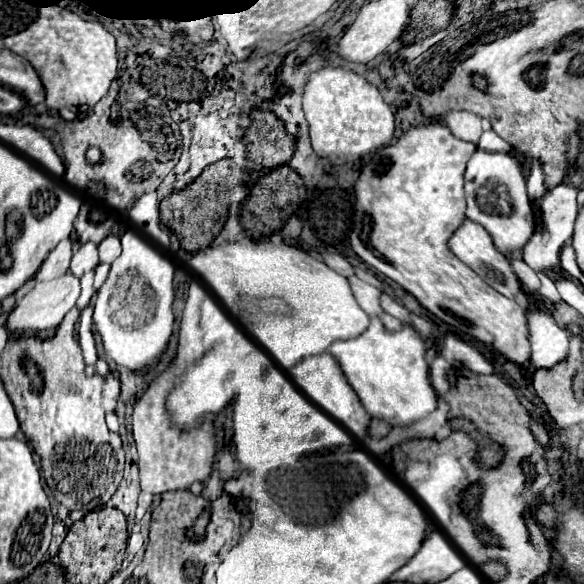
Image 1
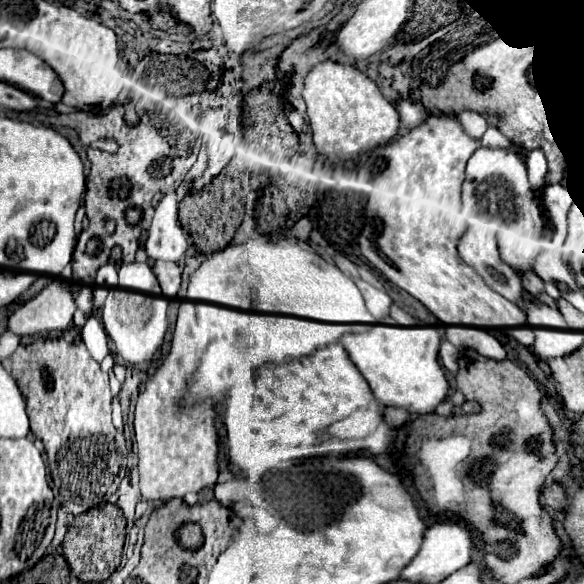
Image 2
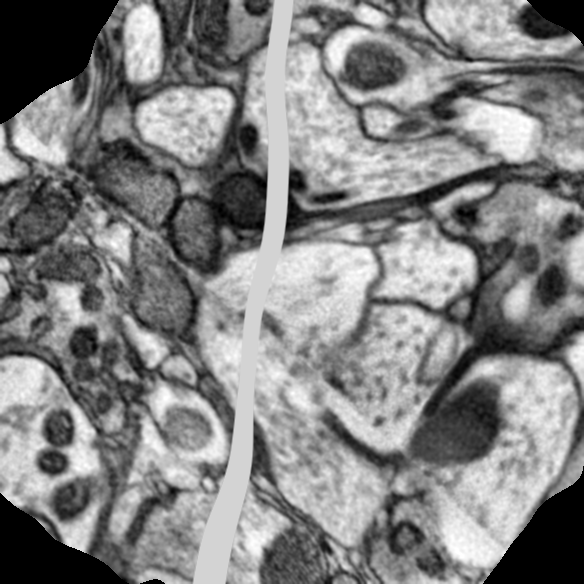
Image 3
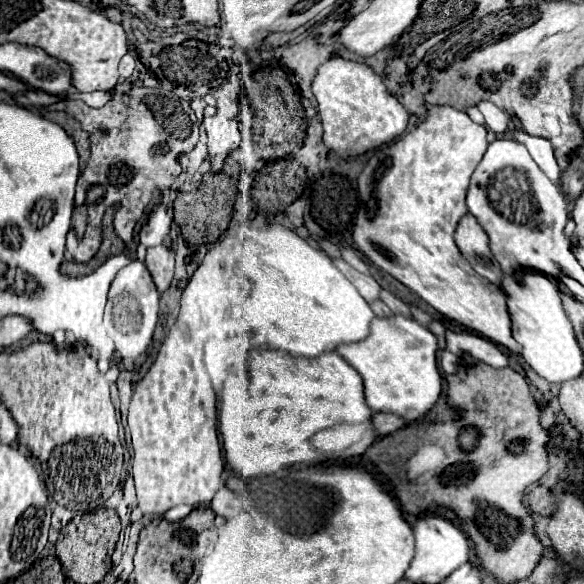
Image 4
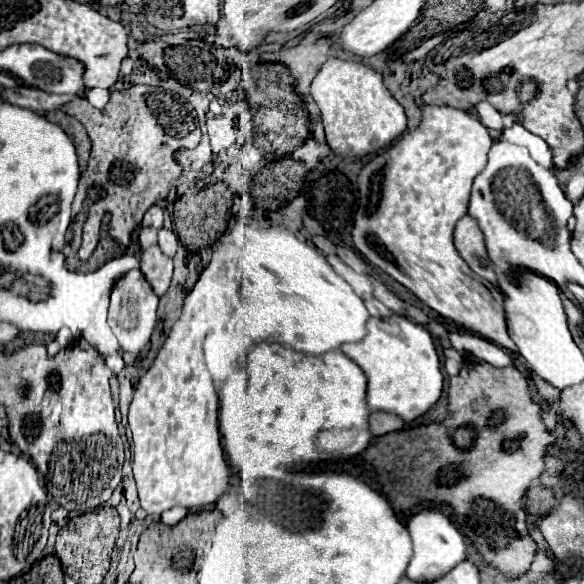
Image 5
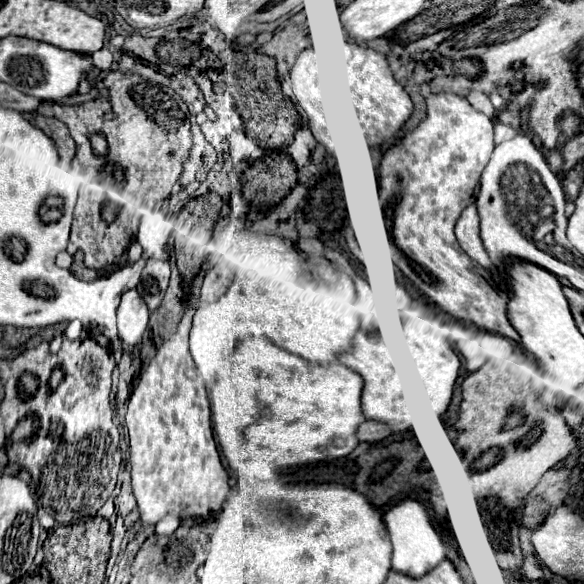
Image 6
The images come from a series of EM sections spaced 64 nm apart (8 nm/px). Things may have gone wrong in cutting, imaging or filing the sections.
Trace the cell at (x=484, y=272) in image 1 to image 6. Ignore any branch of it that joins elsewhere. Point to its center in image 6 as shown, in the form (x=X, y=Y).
(x=467, y=229)

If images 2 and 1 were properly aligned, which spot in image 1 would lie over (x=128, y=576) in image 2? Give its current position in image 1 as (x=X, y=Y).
(x=129, y=576)

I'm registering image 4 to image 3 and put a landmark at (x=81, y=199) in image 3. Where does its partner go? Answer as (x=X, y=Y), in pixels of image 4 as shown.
(x=228, y=83)

